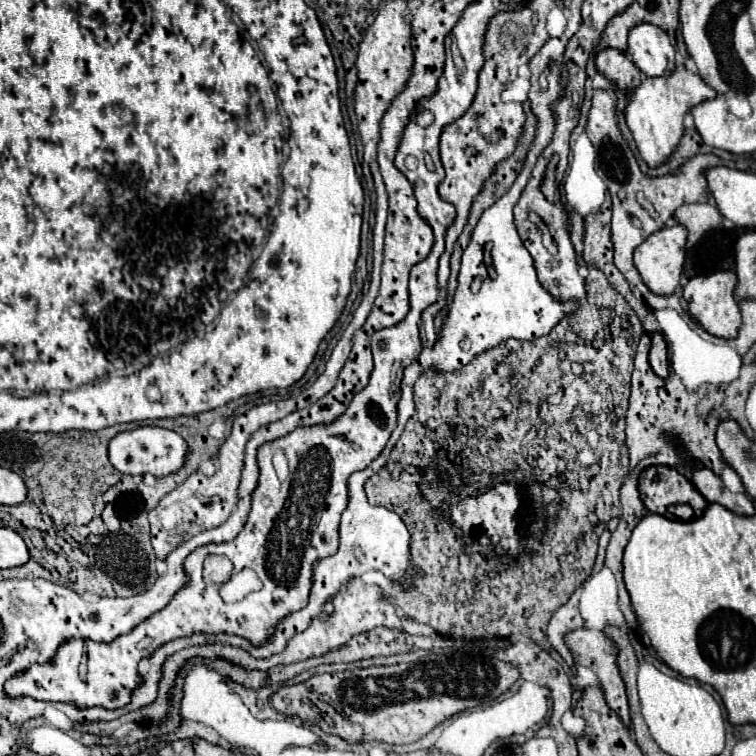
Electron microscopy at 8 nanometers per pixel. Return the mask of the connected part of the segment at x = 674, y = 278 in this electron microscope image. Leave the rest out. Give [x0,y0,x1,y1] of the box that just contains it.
[635,225,687,295]

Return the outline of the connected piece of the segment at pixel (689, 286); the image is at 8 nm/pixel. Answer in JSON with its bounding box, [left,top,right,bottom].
[683,269,741,339]

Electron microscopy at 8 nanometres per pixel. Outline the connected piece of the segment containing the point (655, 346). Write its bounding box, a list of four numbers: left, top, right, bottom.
[649,333,669,377]

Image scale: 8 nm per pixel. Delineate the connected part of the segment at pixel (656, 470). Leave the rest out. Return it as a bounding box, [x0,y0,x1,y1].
[639,465,707,517]

